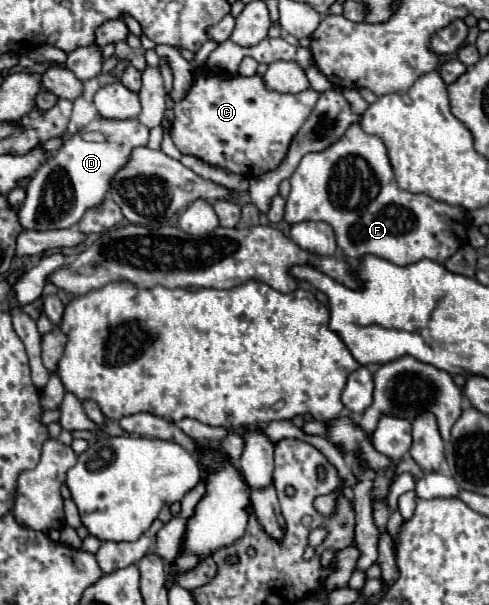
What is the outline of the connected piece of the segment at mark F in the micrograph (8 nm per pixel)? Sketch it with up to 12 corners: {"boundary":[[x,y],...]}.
{"boundary":[[359,122],[291,176],[285,222],[351,258],[445,262],[463,208],[401,190]]}

